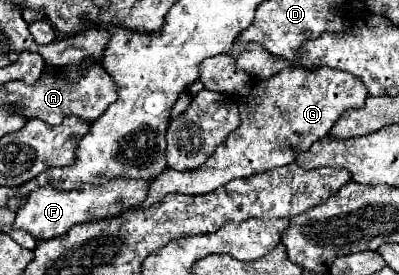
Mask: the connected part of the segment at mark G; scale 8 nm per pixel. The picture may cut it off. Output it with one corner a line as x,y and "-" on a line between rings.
298,66
284,68
276,76
256,82
254,90
250,90
246,98
238,100
240,126
228,134
228,138
214,150
202,168
188,172
164,170
156,180
152,180
142,208
160,202
168,192
194,196
208,194
234,178
246,178
292,164
296,160
294,154
306,152
316,140
322,140
330,132
334,122
344,112
362,108
364,102
366,90
352,74
330,68
320,68
314,72

